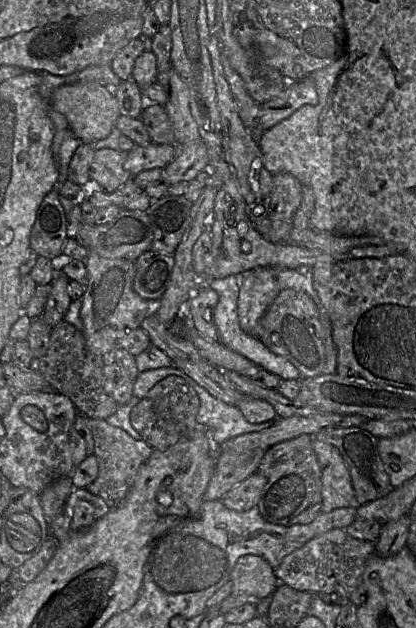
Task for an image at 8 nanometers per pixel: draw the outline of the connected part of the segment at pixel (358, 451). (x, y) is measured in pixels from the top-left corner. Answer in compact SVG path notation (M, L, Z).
M327 427L313 435L315 439L334 446L341 454L350 473L355 494L355 505L363 506L369 502L387 496L393 486L379 456L379 439L362 427Z

